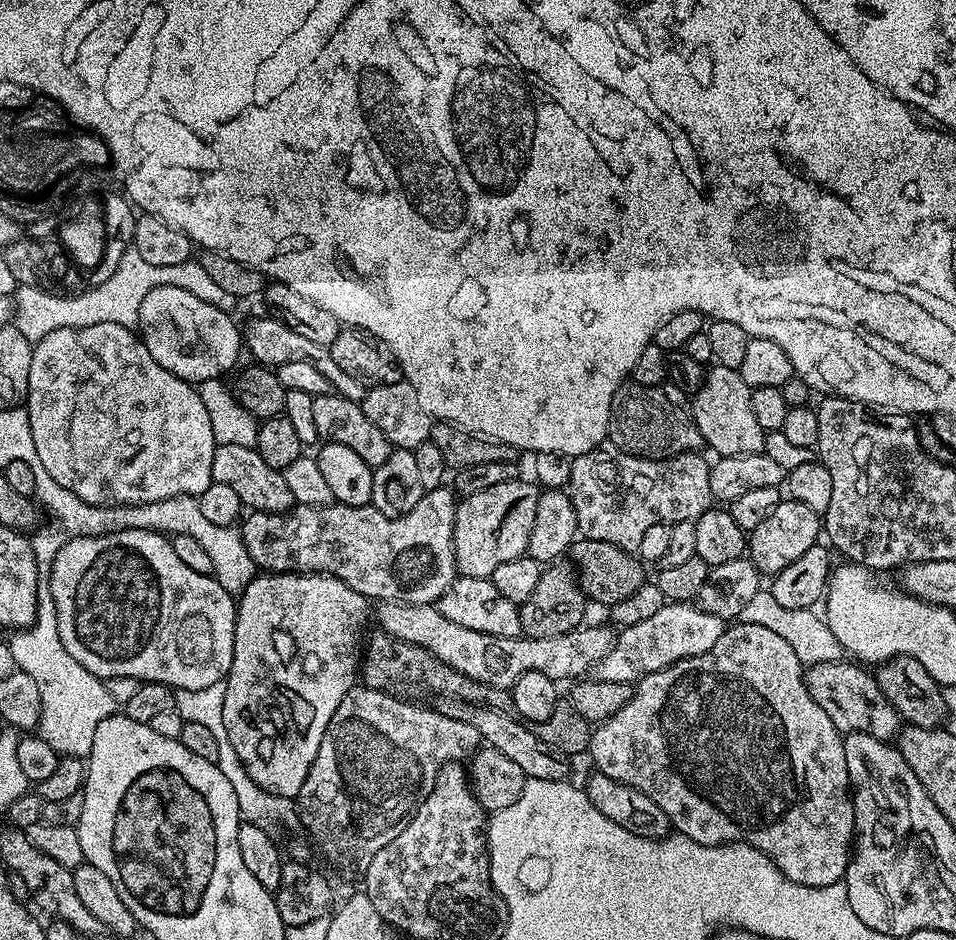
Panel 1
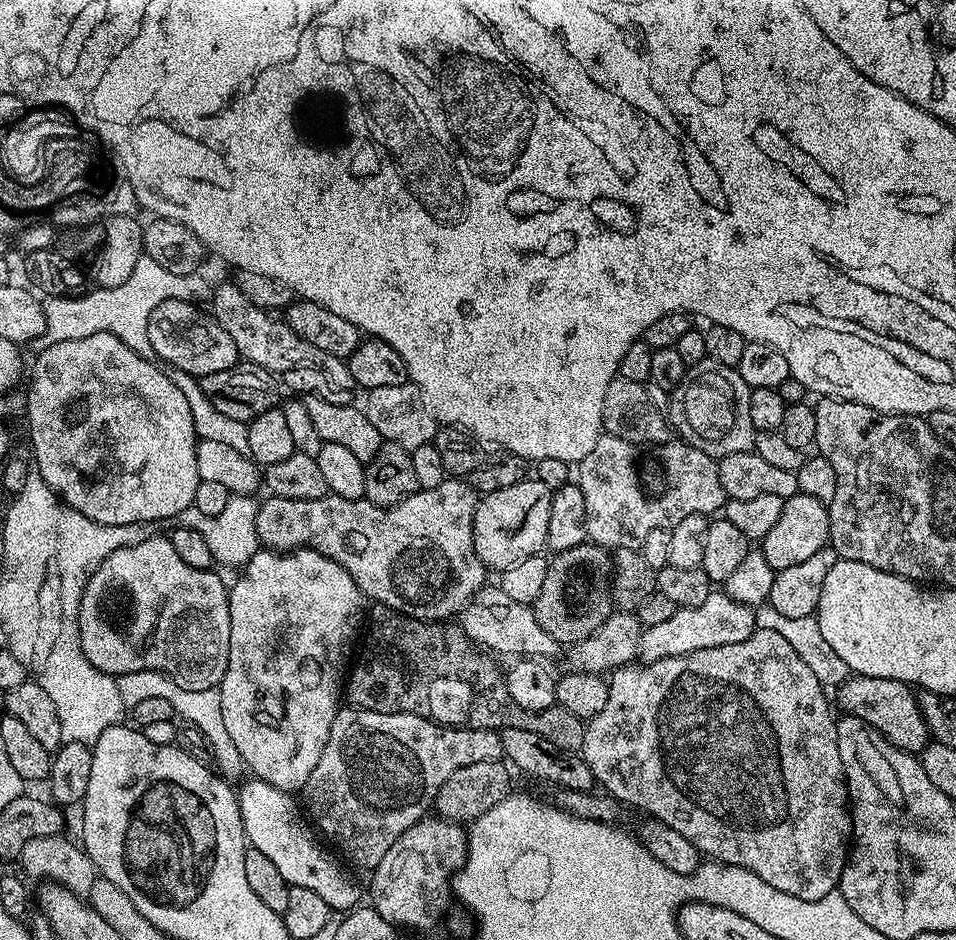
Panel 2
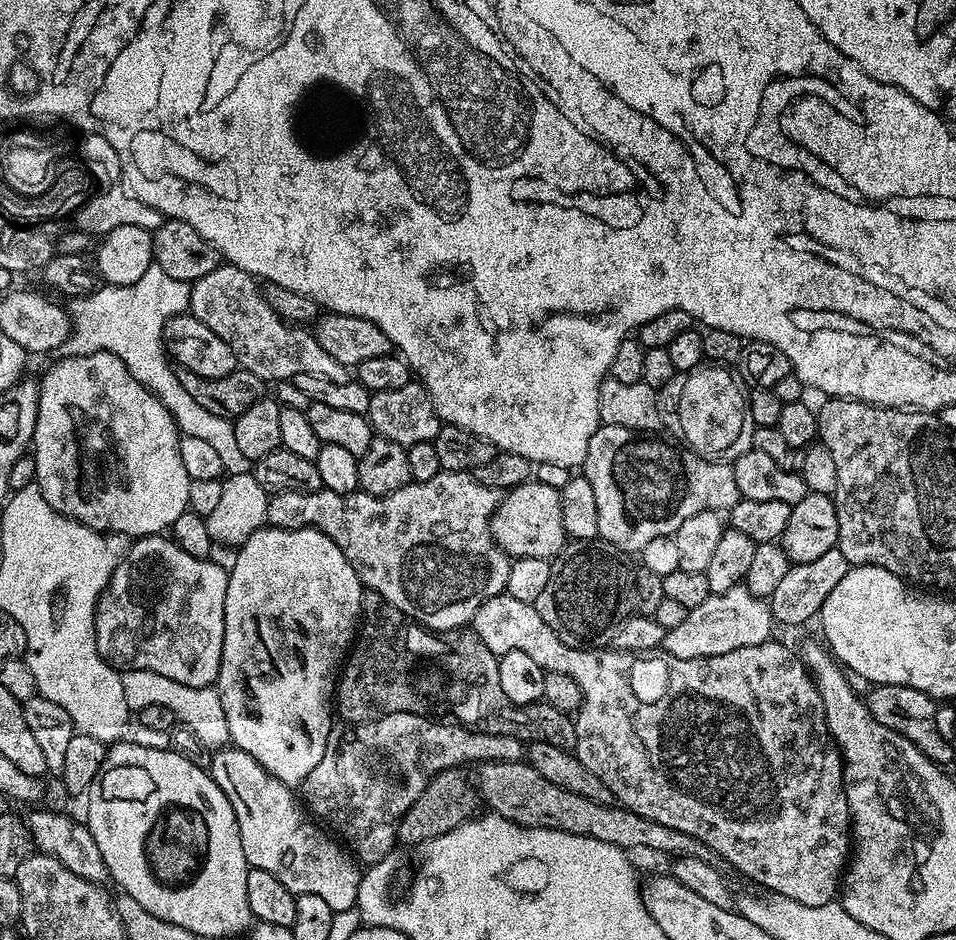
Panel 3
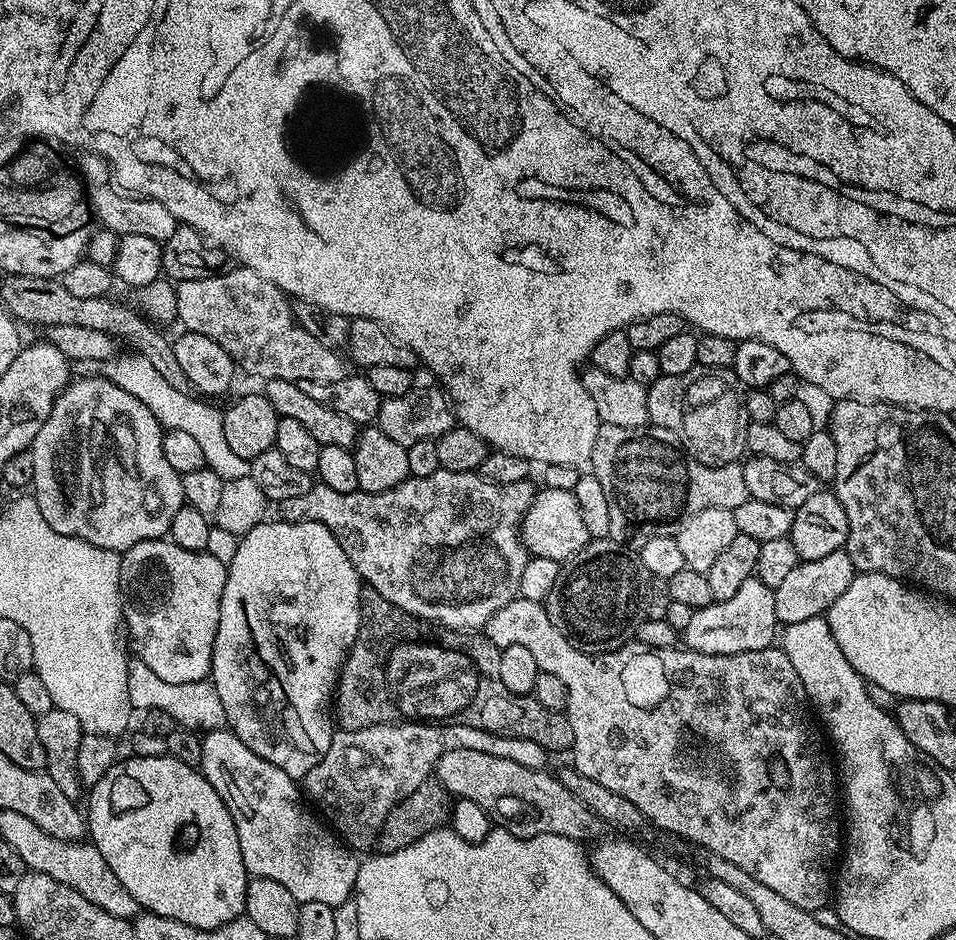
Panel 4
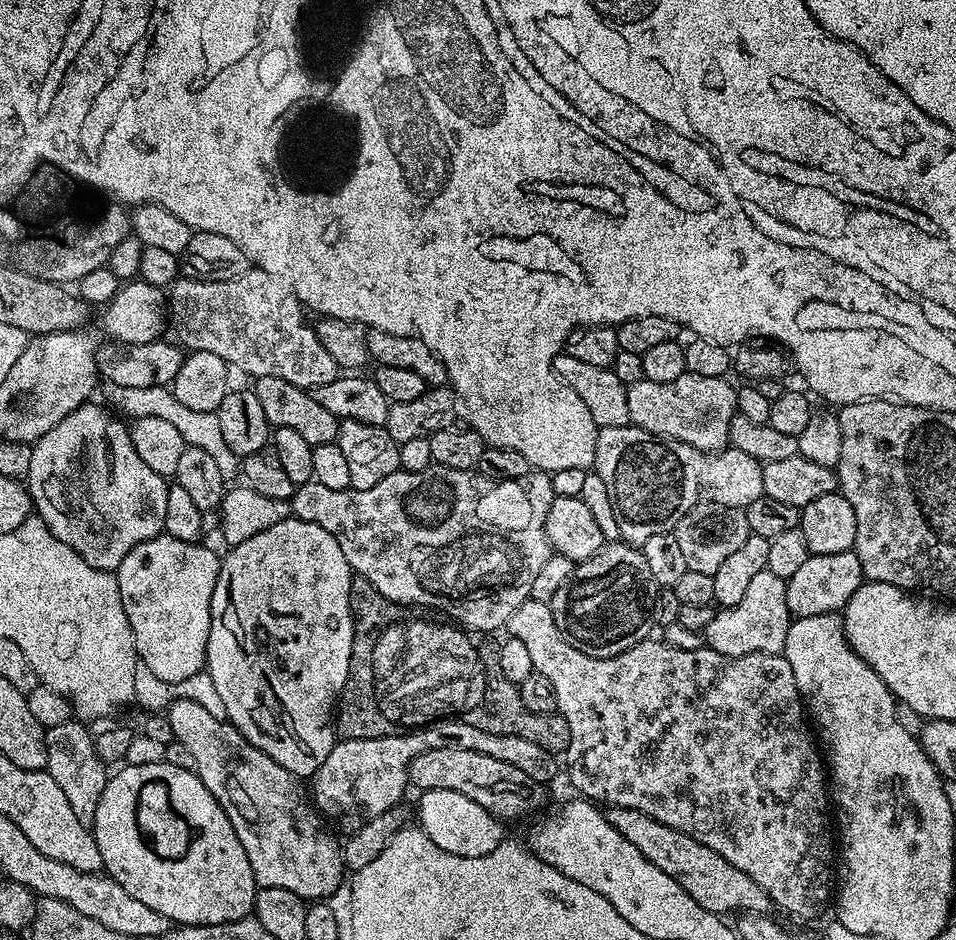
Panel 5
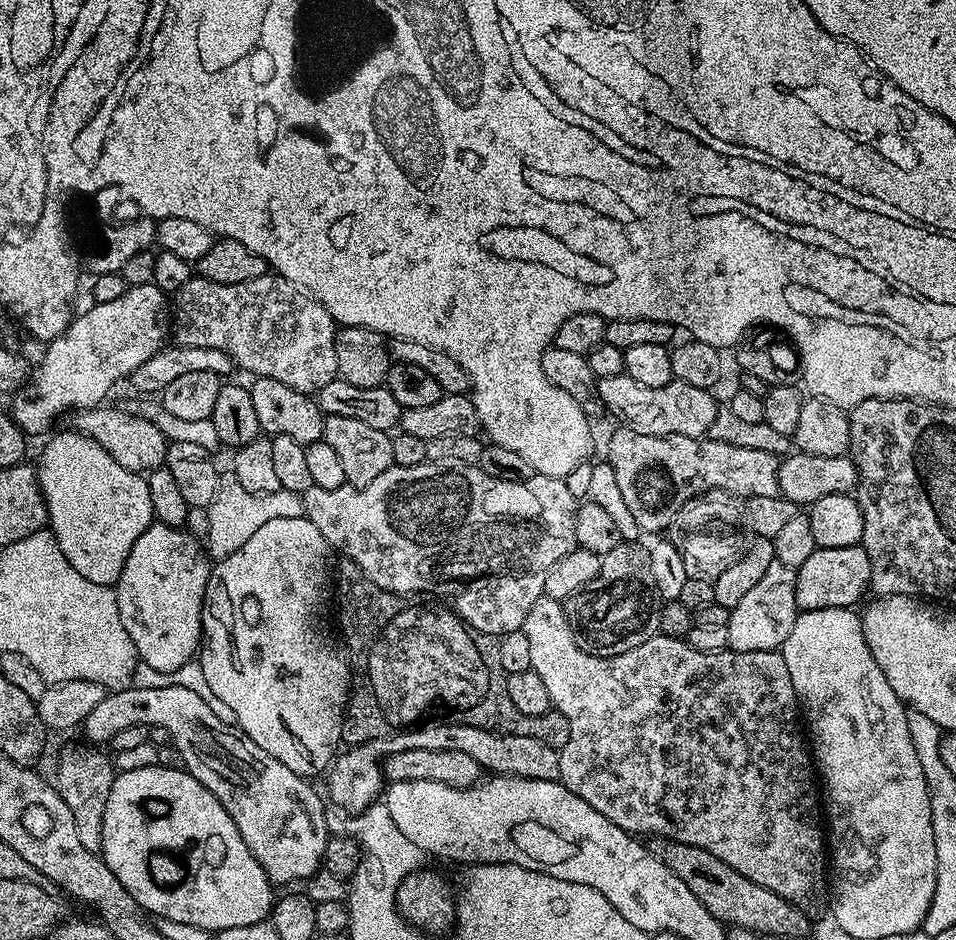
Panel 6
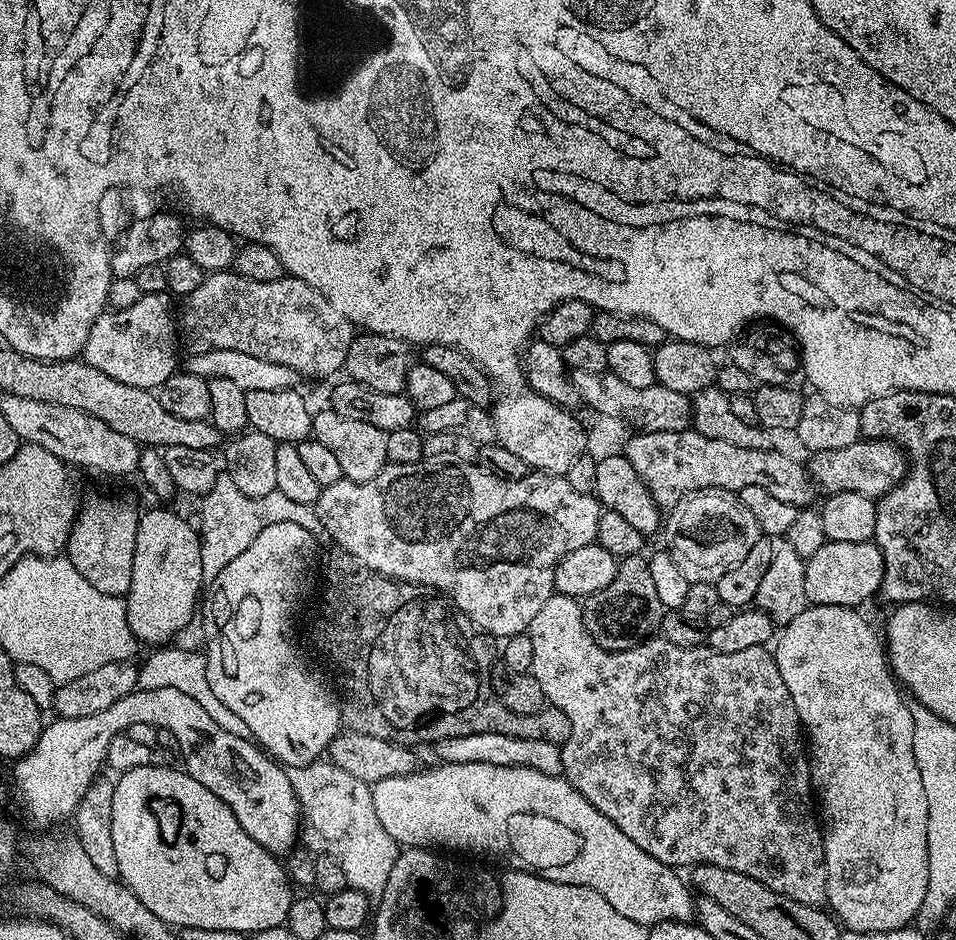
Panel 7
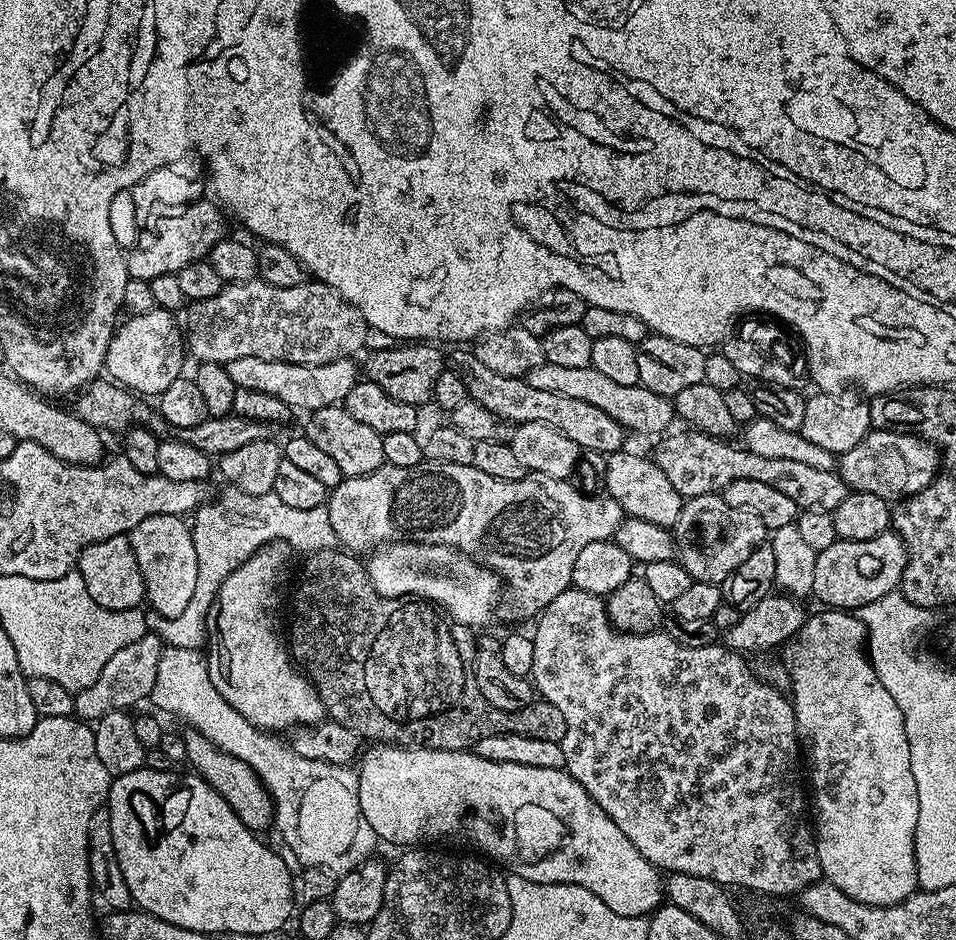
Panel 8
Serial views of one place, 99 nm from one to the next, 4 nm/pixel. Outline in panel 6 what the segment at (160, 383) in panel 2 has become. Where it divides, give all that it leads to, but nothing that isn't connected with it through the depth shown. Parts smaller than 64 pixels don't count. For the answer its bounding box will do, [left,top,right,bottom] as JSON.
[38,430,154,586]

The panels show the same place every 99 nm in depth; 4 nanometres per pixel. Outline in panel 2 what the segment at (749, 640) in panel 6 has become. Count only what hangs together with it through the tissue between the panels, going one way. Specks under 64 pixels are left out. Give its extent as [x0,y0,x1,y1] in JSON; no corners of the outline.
[639,590,756,662]

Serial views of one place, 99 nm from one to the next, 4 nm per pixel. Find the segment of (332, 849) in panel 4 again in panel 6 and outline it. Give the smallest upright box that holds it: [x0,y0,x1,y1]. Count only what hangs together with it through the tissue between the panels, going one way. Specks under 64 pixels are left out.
[82,684,330,885]

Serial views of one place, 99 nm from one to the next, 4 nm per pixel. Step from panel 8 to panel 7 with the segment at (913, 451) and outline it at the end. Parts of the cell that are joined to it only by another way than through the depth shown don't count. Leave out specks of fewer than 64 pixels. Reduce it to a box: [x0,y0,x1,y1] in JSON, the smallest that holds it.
[806,438,908,498]

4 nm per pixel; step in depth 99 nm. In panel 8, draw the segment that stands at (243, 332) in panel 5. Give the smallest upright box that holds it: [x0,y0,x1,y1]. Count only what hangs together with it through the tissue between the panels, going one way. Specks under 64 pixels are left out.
[187,278,370,366]

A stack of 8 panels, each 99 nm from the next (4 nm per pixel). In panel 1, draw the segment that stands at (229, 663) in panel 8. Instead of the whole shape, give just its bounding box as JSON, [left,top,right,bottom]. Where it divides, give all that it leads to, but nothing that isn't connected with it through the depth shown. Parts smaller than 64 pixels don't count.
[222,572,370,798]

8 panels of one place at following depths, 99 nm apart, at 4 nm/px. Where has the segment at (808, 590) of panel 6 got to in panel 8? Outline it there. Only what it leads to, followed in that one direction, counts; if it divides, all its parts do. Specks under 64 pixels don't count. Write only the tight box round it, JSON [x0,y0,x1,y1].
[812,531,908,610]

